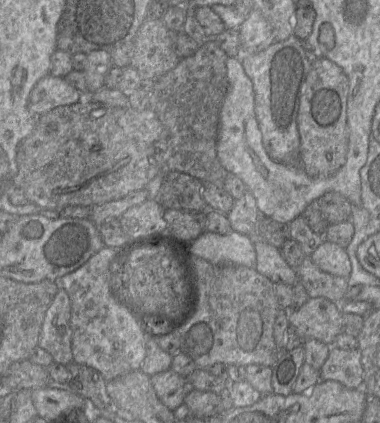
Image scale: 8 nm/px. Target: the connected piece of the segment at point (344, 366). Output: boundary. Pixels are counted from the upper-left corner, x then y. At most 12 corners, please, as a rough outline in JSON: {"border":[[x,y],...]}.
{"border":[[331,346],[320,381],[362,389],[360,350]]}

